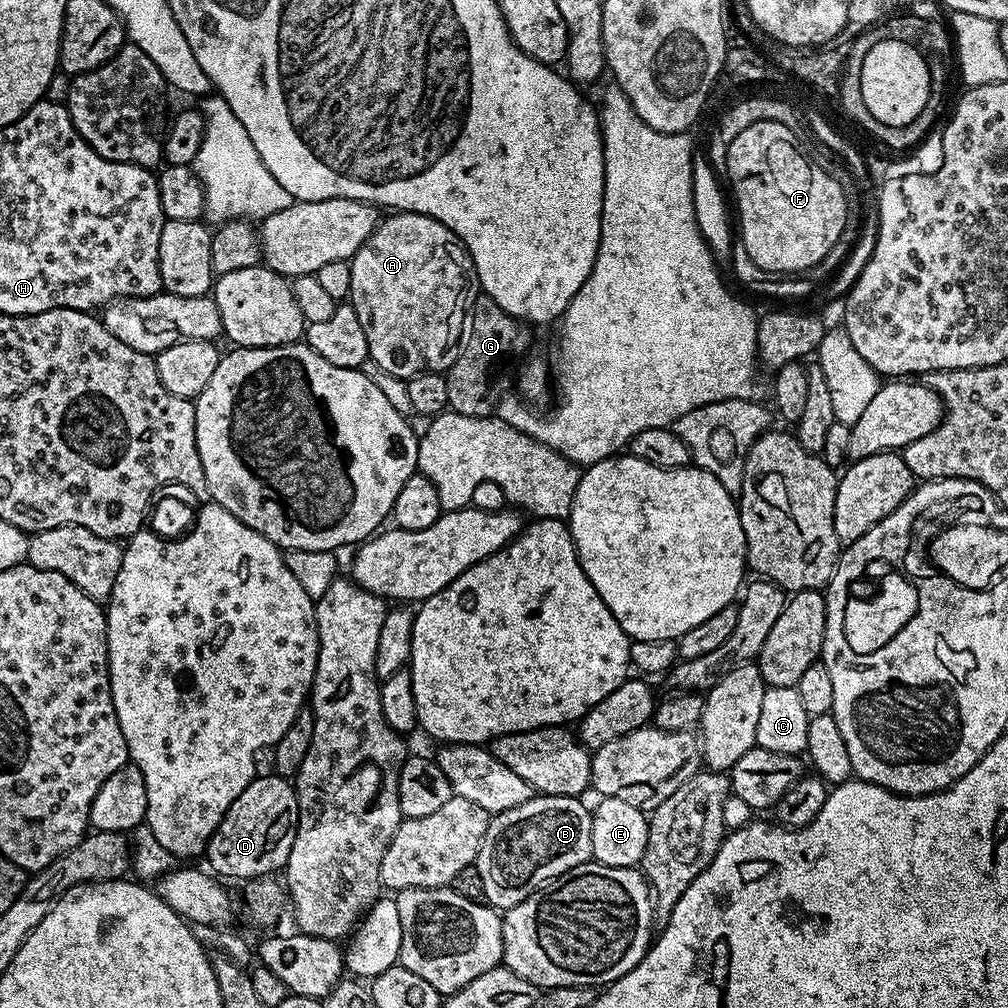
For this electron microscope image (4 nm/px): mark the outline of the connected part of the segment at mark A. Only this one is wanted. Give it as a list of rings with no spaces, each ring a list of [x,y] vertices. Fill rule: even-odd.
[[[397,212],[385,215],[376,229],[362,242],[350,261],[352,273],[350,274],[350,290],[352,291],[350,303],[358,314],[358,322],[362,322],[362,330],[366,330],[366,342],[368,343],[368,355],[386,374],[394,374],[401,378],[411,378],[417,376],[419,372],[438,372],[443,373],[452,367],[456,361],[456,353],[460,346],[460,338],[464,335],[464,313],[466,311],[466,299],[464,300],[464,291],[468,288],[468,279],[471,281],[474,276],[472,259],[465,250],[464,243],[456,237],[442,222],[438,222],[429,216],[423,216],[417,212]]]

